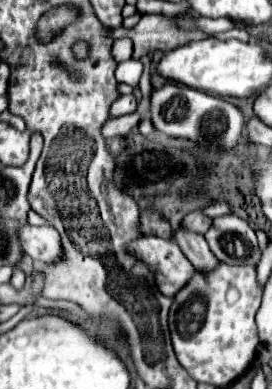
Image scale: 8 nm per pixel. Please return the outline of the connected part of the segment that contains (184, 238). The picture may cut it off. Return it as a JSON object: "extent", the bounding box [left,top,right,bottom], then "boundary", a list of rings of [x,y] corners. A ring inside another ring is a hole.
{"extent":[176,226,218,272],"boundary":[[[178,226],[176,242],[196,270],[206,272],[206,270],[212,270],[218,264],[218,258],[208,250],[208,244],[206,244],[204,236],[194,234],[190,230],[182,230],[182,226]]]}

